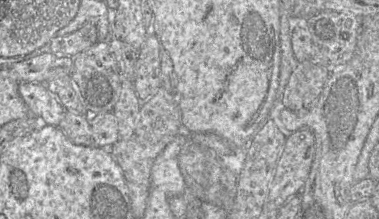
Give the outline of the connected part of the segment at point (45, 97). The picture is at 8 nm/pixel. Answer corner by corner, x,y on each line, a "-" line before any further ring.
19,82
18,92
30,114
48,125
58,127
65,111
63,105
51,94
43,83

